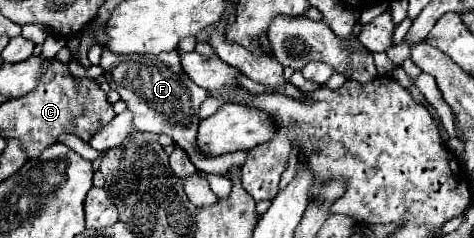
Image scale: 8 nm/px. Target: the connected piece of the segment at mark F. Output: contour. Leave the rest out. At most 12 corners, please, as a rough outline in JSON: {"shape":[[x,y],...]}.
{"shape":[[102,47],[110,89],[138,131],[170,135],[204,173],[226,175],[244,151],[194,155],[206,91],[178,51],[118,55]]}

